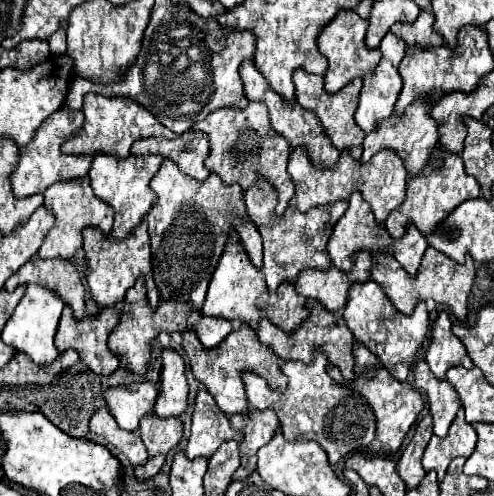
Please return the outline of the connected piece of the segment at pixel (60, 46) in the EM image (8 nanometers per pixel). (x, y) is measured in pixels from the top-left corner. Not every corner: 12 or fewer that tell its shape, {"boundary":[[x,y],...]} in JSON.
{"boundary":[[66,29],[50,37],[50,53],[62,55],[66,51]]}

